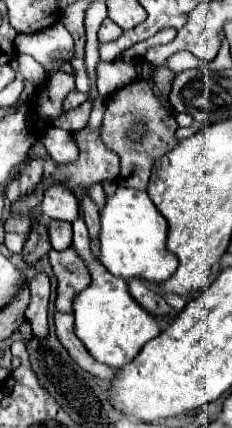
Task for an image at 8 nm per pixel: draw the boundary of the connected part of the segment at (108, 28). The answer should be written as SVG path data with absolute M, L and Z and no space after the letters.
M104 19L104 23L100 25L100 31L98 31L98 41L110 43L110 41L116 41L120 35L122 35L122 29L114 21Z

